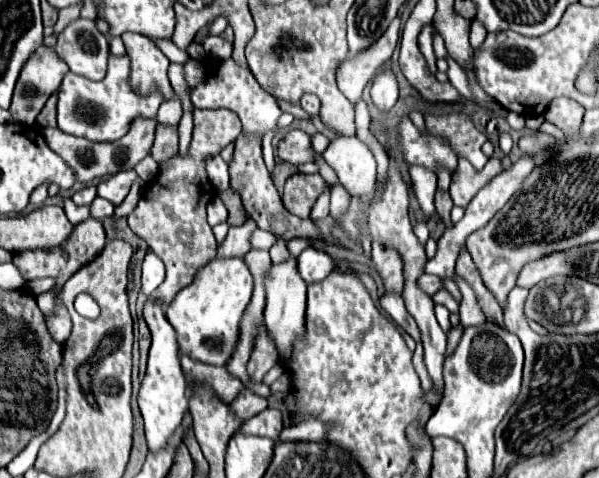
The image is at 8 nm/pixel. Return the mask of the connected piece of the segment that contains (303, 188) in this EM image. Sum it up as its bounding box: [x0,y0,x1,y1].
[283,172,331,218]

